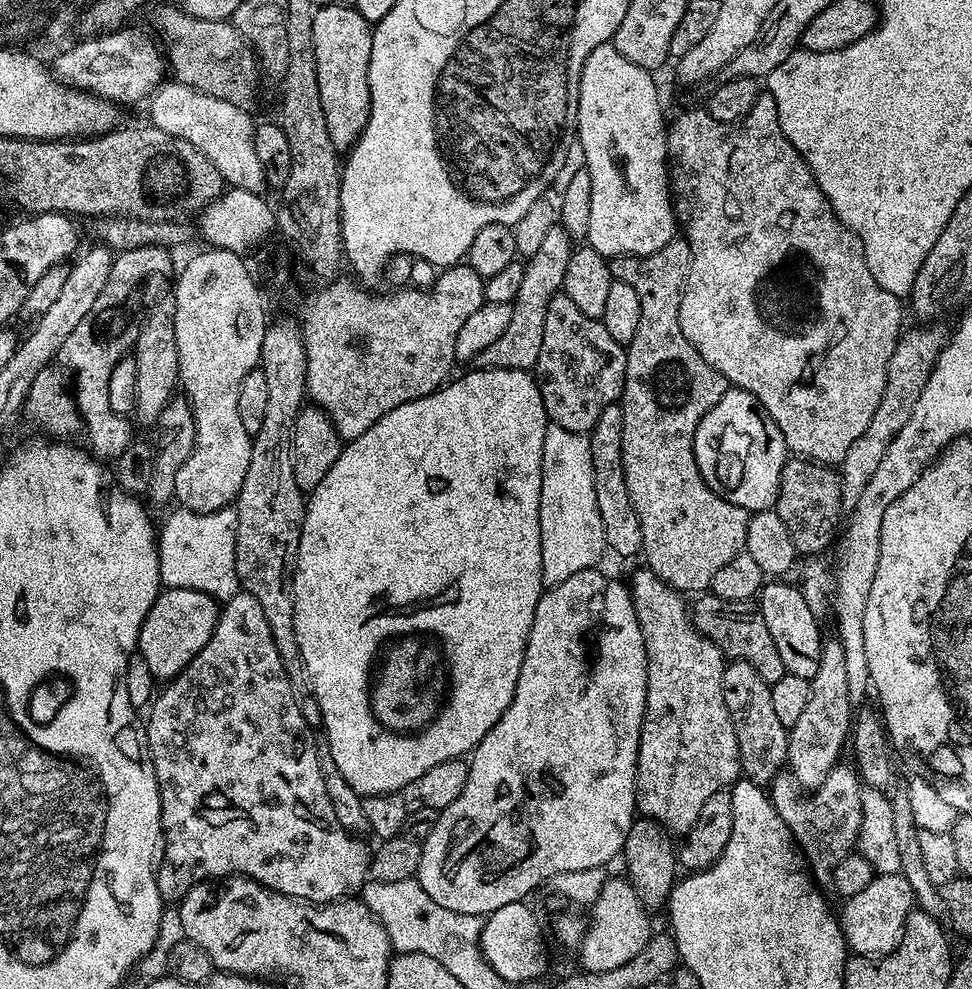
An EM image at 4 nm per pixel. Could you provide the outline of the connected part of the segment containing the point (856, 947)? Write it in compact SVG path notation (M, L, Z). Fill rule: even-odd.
M900 873L875 875L859 894L847 897L843 901L844 913L839 913L840 928L844 931L844 941L857 956L875 958L888 956L898 946L908 921L908 915L914 911L916 895L910 890L910 882Z

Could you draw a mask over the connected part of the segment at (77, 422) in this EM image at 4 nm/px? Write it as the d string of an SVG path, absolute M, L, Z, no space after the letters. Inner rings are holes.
M142 246L138 250L119 253L113 259L110 278L106 278L106 286L102 294L98 294L98 302L94 302L90 314L86 314L86 318L82 318L82 322L74 326L70 338L62 342L62 346L56 351L50 363L42 366L42 370L38 370L30 386L26 413L28 412L29 418L44 431L41 433L52 438L67 438L72 442L83 442L90 449L91 455L105 462L115 461L116 457L123 454L134 443L133 425L129 417L119 416L114 414L114 410L110 410L110 398L106 394L106 386L110 386L110 372L114 370L114 366L118 366L118 362L135 349L136 339L150 309L163 297L160 295L163 294L164 287L167 284L169 287L174 276L172 256L173 253L167 248Z

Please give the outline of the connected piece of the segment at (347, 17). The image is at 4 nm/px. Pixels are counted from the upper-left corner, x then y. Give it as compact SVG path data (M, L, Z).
M355 6L317 7L312 13L314 58L318 66L318 94L322 98L322 114L332 147L347 150L364 133L370 116L370 21L358 14Z

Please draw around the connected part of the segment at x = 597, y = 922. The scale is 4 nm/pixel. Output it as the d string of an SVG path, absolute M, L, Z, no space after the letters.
M605 879L602 894L598 894L598 898L590 905L590 912L592 920L590 916L584 941L578 949L585 972L605 972L620 968L626 962L630 962L630 958L634 958L634 954L638 954L638 950L646 946L648 937L653 935L654 928L648 925L649 913L627 879Z

